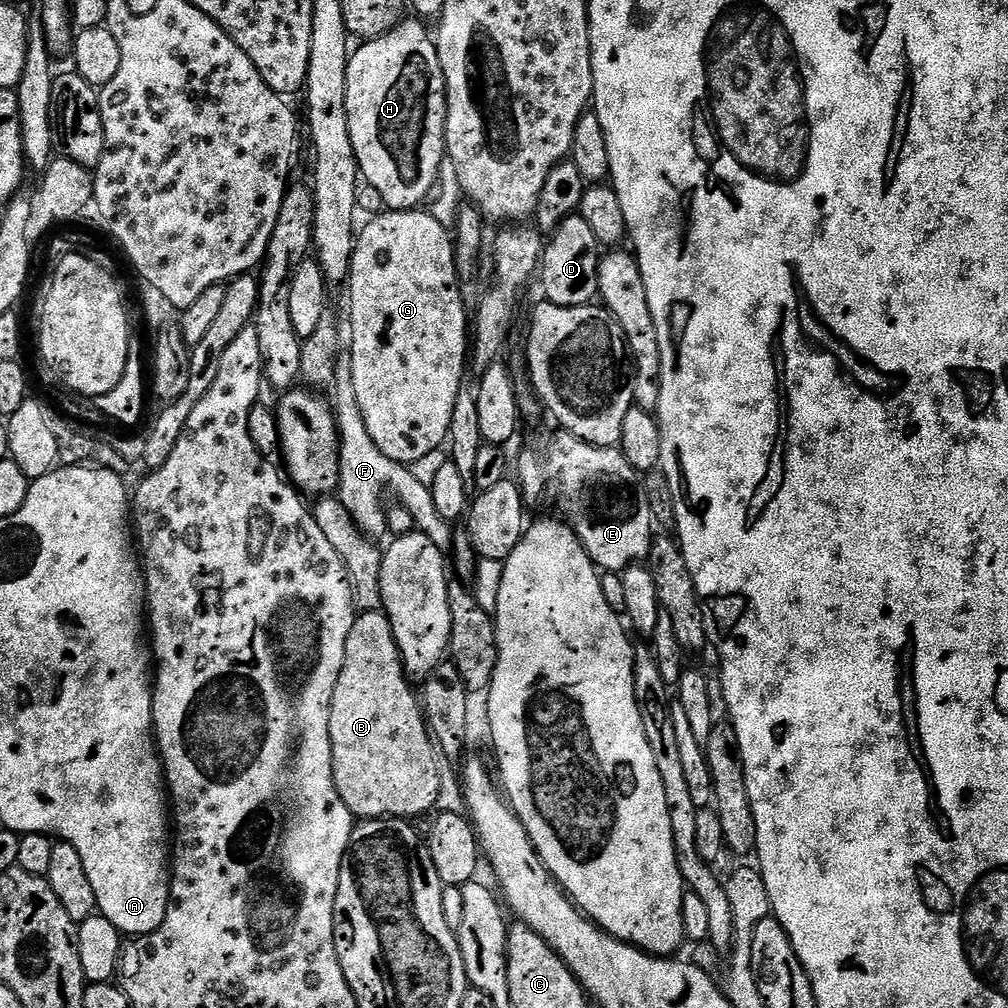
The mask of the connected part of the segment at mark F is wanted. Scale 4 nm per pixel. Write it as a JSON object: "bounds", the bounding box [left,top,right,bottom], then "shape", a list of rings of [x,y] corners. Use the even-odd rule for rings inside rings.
{"bounds":[332,350,454,551],"shape":[[[342,350],[338,358],[338,366],[335,367],[335,382],[332,387],[332,402],[336,414],[336,423],[339,430],[339,482],[336,496],[344,504],[349,517],[351,517],[360,530],[370,538],[376,538],[380,528],[387,527],[387,511],[382,506],[382,496],[386,490],[390,490],[399,500],[399,505],[408,510],[414,518],[417,531],[426,534],[428,538],[441,551],[447,551],[453,542],[454,531],[451,521],[442,518],[434,507],[434,500],[430,487],[439,468],[448,462],[443,449],[430,451],[425,457],[413,464],[407,465],[394,462],[387,458],[377,443],[369,434],[365,420],[362,418],[361,407],[358,406],[358,398],[353,382],[353,358],[351,351]],[[413,478],[422,486],[412,486]]]}

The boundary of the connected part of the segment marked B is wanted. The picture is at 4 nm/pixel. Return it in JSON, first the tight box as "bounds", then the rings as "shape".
{"bounds":[330,611,441,818],"shape":[[[361,611],[346,638],[346,654],[330,710],[332,773],[338,794],[353,817],[416,818],[412,816],[436,807],[441,761],[421,701],[408,683],[410,677],[404,671],[388,617],[383,611]]]}

